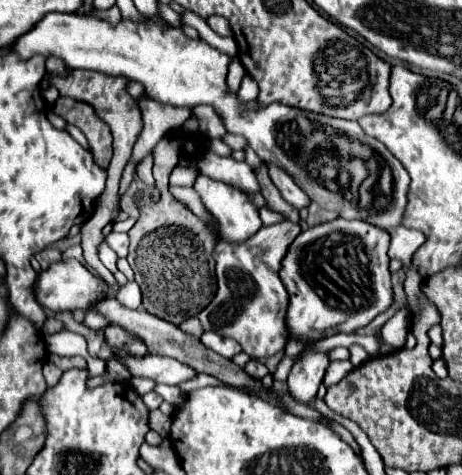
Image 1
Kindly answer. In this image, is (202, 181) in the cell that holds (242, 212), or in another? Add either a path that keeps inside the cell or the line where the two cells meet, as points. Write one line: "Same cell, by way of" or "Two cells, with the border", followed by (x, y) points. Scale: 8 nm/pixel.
Same cell, by way of (208, 195)

